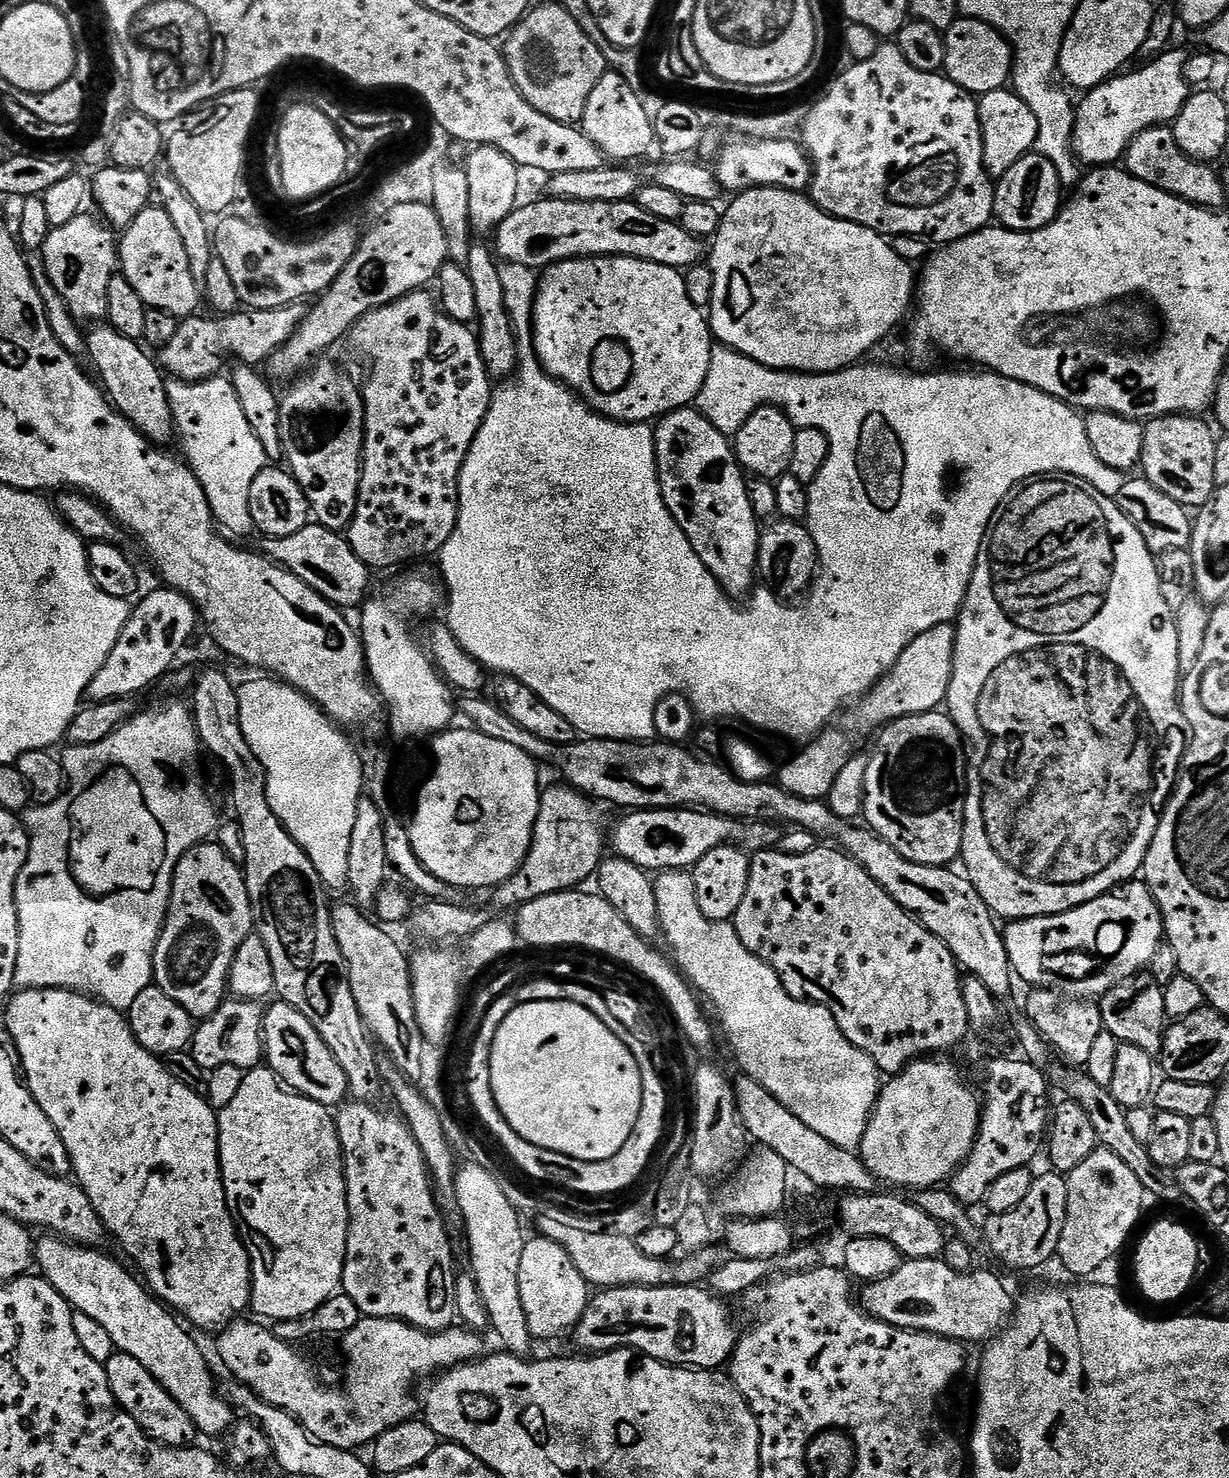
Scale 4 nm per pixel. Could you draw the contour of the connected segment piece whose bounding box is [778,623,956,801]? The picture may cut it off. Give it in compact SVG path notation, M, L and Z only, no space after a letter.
M955 623L934 626L934 630L914 638L914 642L910 642L910 646L906 646L906 650L902 650L902 654L894 667L869 692L865 692L859 700L855 701L854 707L851 709L853 712L848 717L846 717L847 715L843 717L843 720L845 719L844 728L836 728L837 726L825 728L823 732L818 733L813 739L807 741L801 747L804 749L797 756L790 757L781 768L778 768L778 776L780 772L780 777L778 777L780 787L785 788L790 794L801 796L807 800L827 801L829 794L836 789L838 774L842 774L842 770L846 770L846 766L857 755L856 743L863 736L870 735L869 737L871 737L873 733L883 728L885 724L893 720L900 720L903 716L937 711L947 701L948 691L950 690L950 678L954 668L955 645Z

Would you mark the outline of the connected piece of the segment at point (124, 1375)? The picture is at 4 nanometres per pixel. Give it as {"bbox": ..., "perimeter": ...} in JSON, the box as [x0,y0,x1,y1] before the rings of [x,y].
{"bbox":[104,1351,198,1448],"perimeter":[[[117,1351],[108,1359],[104,1369],[114,1398],[151,1440],[157,1440],[169,1448],[186,1448],[197,1443],[198,1433],[190,1414],[186,1414],[186,1410],[170,1398],[168,1391],[156,1381],[150,1370],[146,1370],[146,1366],[142,1366],[142,1362],[138,1362],[138,1358],[130,1358],[130,1354]]]}

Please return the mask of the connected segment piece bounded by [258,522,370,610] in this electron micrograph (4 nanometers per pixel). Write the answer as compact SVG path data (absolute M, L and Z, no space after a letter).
M310 522L298 534L286 534L286 538L264 538L259 541L259 551L281 564L290 574L302 578L322 598L336 605L341 610L359 609L369 595L368 576L370 569L354 554L347 539L341 533L323 528L320 524Z

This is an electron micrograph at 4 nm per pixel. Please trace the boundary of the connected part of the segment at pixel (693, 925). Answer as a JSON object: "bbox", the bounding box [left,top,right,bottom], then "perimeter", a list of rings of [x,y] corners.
{"bbox":[654,871,882,1149],"perimeter":[[[687,871],[661,872],[655,877],[654,883],[660,932],[665,942],[672,947],[671,959],[710,1008],[712,1003],[711,1011],[714,1016],[716,1011],[719,1031],[720,1028],[724,1031],[740,1063],[739,1071],[754,1078],[754,1082],[766,1086],[766,1090],[770,1090],[770,1094],[774,1094],[774,1098],[778,1098],[778,1102],[782,1102],[790,1114],[802,1118],[802,1122],[806,1122],[810,1130],[822,1134],[826,1142],[834,1142],[834,1146],[843,1148],[859,1149],[862,1134],[882,1087],[882,1076],[873,1060],[858,1050],[858,1046],[854,1046],[846,1034],[842,1034],[834,1014],[830,1014],[826,1006],[811,1003],[807,999],[796,1000],[786,994],[778,974],[774,974],[772,967],[762,962],[762,958],[750,954],[750,950],[742,946],[742,938],[738,938],[734,926],[721,926],[708,920],[702,910],[698,910],[694,882]]]}

